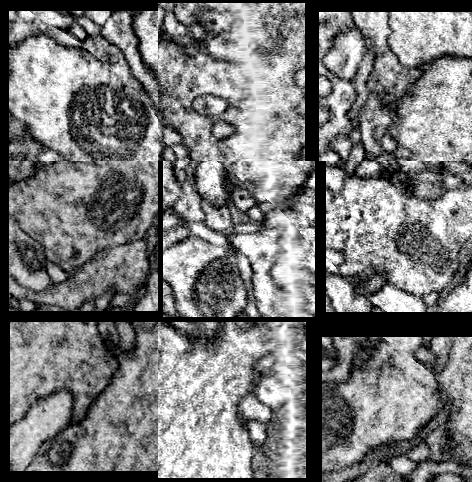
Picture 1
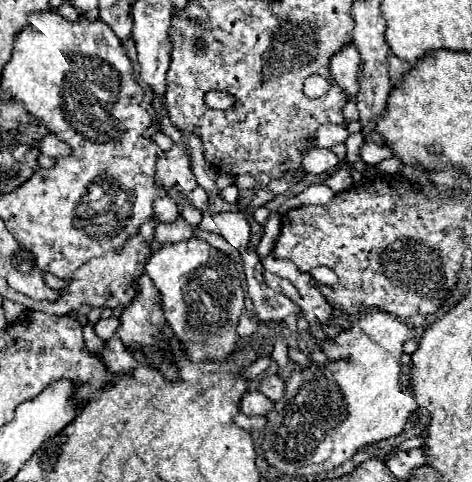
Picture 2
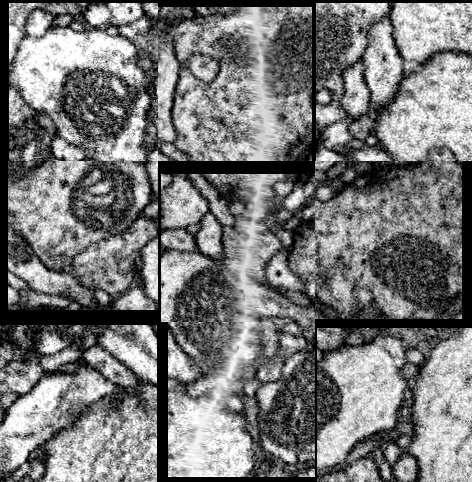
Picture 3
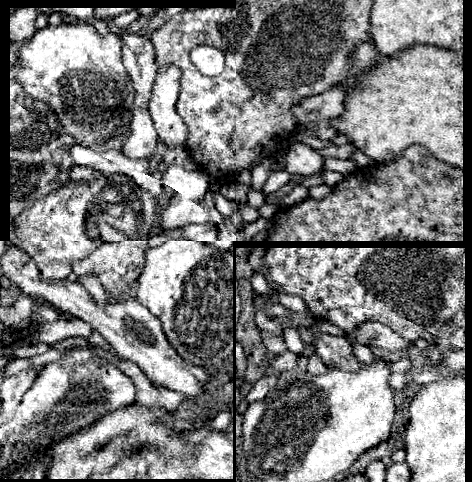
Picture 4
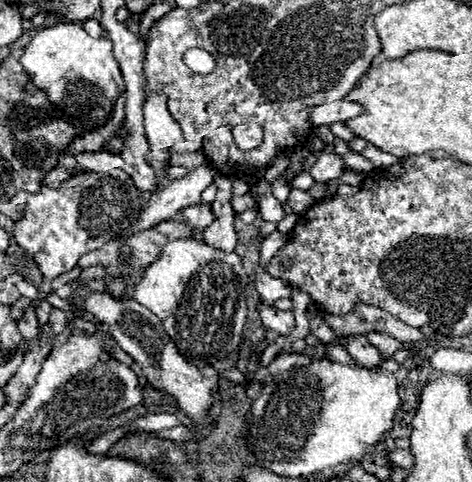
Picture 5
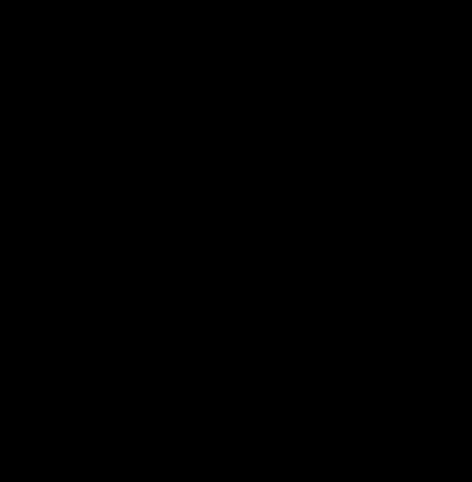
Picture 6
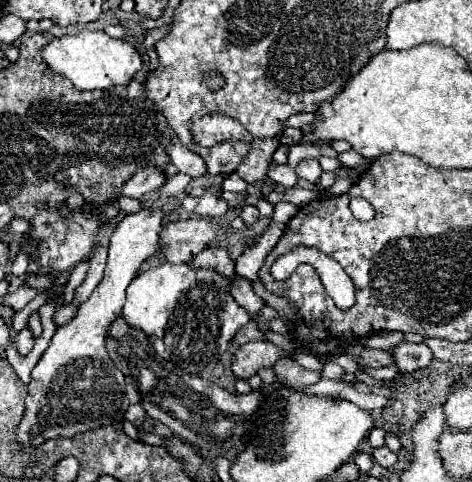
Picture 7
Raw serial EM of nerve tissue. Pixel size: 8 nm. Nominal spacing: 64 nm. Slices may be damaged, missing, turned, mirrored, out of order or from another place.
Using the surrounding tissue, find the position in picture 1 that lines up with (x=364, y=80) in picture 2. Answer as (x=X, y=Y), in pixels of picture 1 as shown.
(x=366, y=83)

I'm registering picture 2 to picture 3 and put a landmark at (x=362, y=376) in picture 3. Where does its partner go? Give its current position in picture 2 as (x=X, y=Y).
(x=368, y=383)

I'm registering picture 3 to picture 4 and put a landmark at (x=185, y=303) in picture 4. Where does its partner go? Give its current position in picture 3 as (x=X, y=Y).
(x=182, y=321)

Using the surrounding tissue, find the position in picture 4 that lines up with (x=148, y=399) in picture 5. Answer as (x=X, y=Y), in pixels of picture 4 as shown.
(x=145, y=402)

